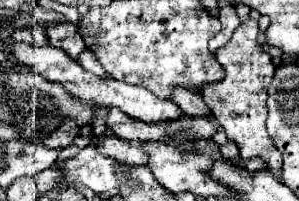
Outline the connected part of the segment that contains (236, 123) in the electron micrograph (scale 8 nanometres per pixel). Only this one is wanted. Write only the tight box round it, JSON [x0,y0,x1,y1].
[200,20,282,178]

